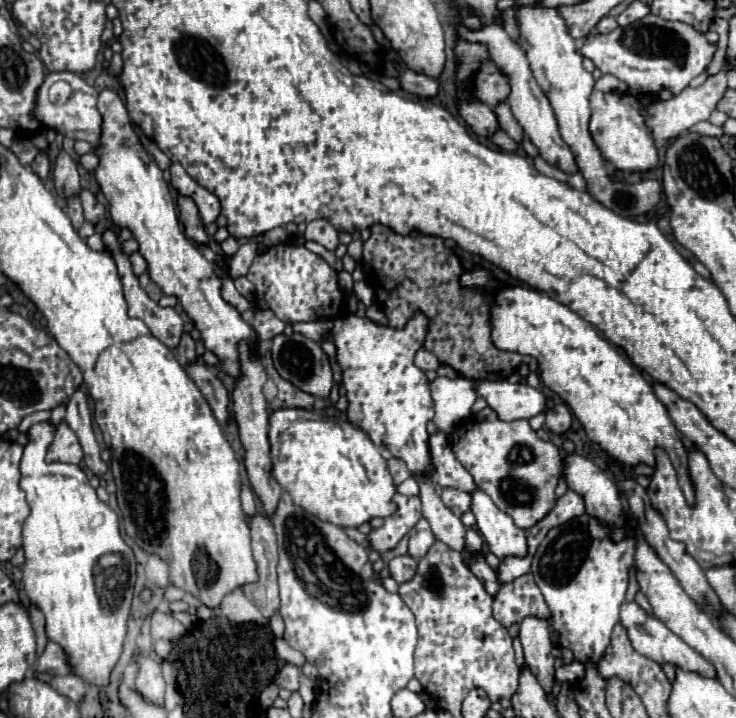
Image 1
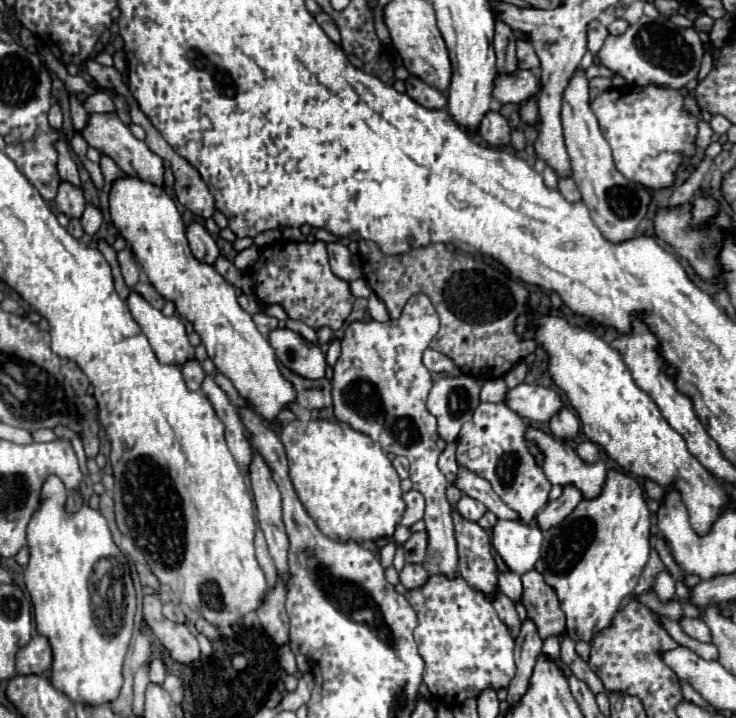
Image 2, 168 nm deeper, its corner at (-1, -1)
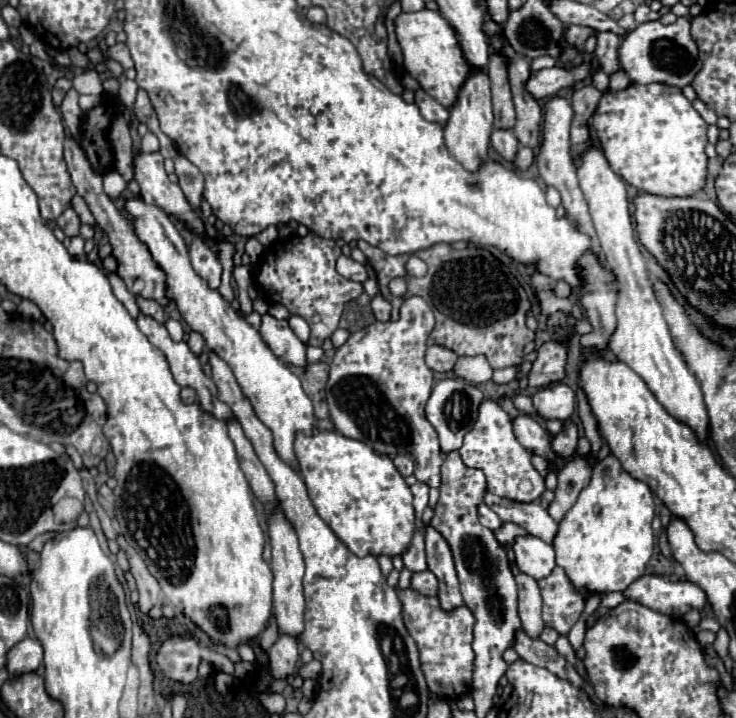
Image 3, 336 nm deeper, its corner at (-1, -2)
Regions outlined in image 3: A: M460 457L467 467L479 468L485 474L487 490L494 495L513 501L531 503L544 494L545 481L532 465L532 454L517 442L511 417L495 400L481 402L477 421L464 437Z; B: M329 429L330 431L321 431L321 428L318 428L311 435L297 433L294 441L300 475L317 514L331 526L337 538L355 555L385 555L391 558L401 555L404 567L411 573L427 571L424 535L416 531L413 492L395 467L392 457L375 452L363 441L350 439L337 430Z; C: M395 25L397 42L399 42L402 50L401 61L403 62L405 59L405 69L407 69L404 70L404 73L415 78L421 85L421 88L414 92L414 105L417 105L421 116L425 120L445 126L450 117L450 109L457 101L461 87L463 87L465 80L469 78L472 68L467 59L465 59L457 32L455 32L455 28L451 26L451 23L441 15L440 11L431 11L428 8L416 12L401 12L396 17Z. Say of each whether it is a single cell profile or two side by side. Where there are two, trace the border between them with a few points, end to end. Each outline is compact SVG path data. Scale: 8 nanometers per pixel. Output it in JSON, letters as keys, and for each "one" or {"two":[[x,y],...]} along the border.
{"A":"one","B":{"two":[[416,531],[412,536],[410,545],[402,556]]},"C":{"two":[[421,88],[435,99],[449,110]]}}

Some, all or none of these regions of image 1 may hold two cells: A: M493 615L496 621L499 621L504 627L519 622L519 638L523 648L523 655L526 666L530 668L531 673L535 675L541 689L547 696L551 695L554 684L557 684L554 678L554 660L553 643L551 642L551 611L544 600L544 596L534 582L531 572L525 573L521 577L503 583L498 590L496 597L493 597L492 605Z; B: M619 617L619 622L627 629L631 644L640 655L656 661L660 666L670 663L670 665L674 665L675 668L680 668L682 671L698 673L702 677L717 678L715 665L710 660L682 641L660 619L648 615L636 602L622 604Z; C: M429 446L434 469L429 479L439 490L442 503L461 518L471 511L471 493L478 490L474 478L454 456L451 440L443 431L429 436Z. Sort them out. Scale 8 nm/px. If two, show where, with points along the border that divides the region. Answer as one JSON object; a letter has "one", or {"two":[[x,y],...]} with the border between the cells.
{"A":{"two":[[548,621],[536,616],[526,616],[519,622]]},"B":"one","C":{"two":[[438,489],[441,487],[452,487],[470,493]]}}

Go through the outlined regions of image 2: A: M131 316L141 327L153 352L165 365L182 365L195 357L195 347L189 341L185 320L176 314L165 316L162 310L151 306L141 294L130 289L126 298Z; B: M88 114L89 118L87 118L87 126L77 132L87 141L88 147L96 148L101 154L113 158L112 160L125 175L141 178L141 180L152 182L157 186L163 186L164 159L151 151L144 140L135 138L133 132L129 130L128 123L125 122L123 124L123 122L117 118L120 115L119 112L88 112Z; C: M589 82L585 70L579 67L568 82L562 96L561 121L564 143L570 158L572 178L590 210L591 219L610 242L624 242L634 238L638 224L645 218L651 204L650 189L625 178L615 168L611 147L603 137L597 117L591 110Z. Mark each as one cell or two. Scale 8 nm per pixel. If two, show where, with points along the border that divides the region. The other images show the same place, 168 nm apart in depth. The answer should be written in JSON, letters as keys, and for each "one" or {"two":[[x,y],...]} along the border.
{"A":"one","B":"one","C":"one"}

